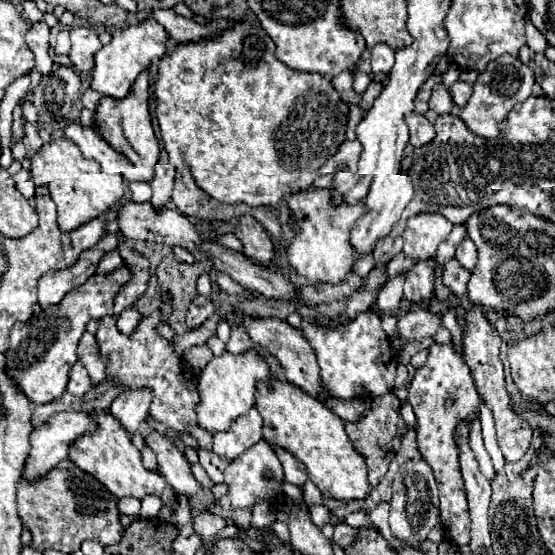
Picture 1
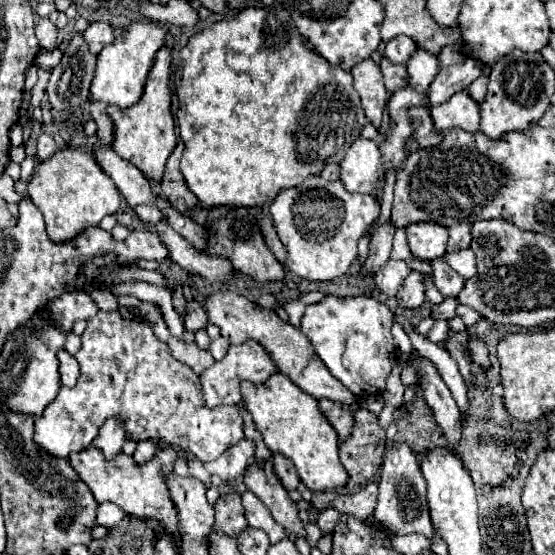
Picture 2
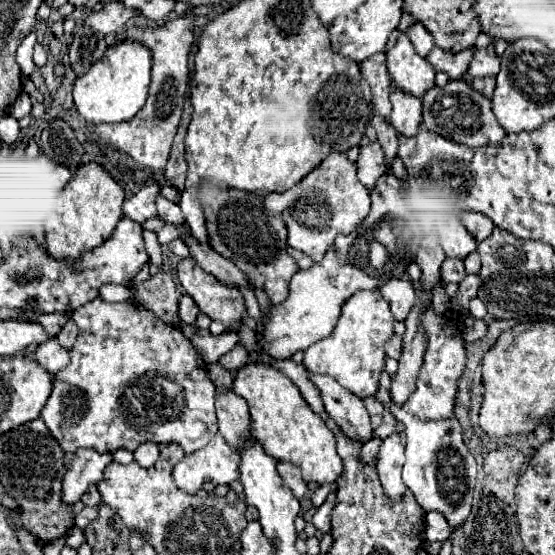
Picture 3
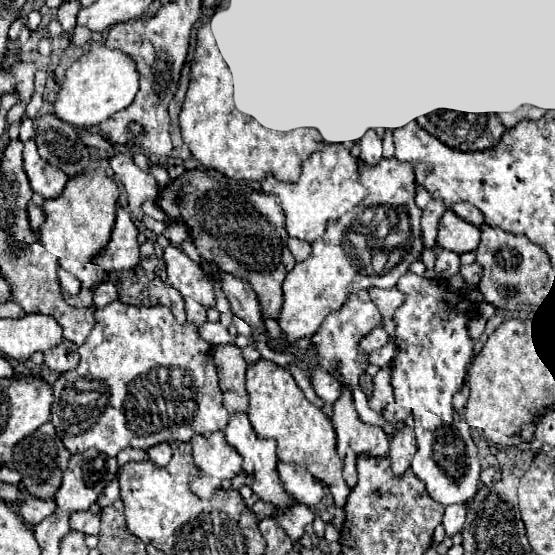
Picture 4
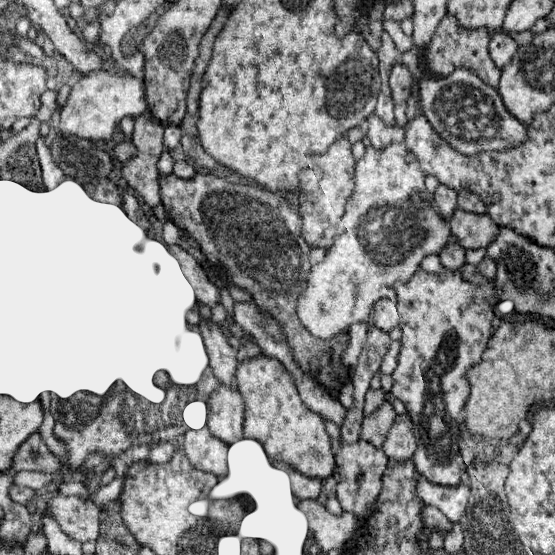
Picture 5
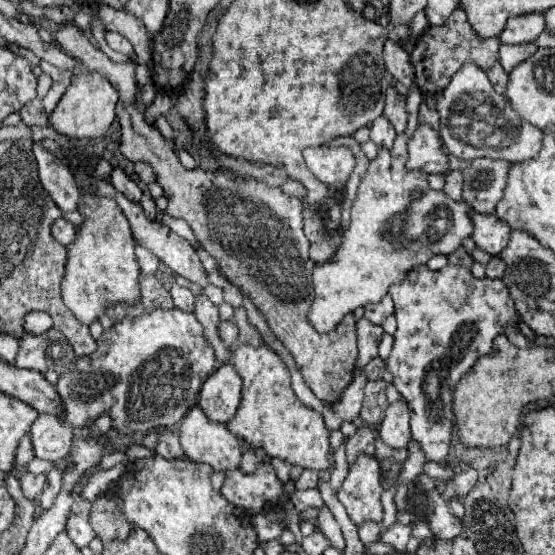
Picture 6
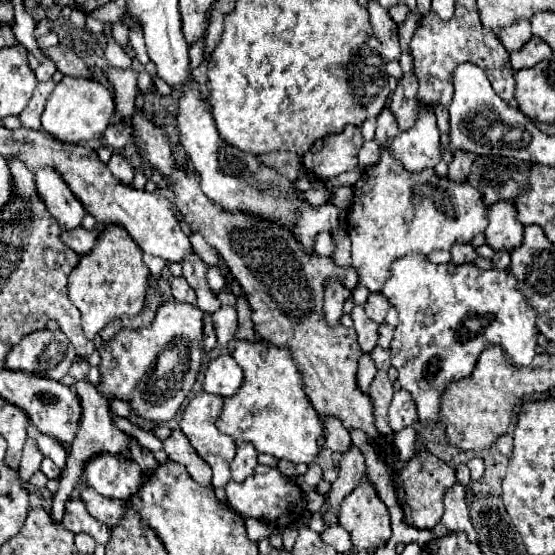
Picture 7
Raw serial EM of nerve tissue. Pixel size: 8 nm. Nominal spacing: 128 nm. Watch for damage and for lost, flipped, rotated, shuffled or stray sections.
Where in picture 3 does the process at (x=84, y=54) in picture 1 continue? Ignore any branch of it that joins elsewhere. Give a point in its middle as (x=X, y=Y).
(x=114, y=16)

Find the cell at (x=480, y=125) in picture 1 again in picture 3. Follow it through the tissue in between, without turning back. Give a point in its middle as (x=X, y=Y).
(x=531, y=90)

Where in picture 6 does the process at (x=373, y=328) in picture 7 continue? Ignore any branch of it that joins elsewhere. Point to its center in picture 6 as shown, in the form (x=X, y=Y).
(x=369, y=336)

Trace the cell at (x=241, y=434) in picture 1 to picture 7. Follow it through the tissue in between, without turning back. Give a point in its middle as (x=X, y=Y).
(x=130, y=362)

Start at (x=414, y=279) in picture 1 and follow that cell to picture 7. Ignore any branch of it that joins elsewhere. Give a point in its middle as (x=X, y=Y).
(x=377, y=306)

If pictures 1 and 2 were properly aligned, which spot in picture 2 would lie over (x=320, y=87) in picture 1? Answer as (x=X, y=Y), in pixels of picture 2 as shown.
(x=333, y=84)

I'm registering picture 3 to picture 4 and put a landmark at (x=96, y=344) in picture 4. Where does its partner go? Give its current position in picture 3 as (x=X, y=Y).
(x=88, y=341)

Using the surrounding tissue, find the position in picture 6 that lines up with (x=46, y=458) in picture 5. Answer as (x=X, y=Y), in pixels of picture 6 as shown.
(x=43, y=452)

